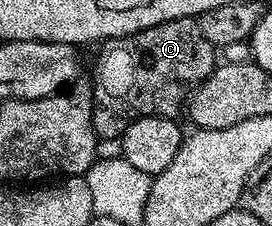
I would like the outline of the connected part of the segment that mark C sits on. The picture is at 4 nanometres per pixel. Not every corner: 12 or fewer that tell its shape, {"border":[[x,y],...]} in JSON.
{"border":[[193,16],[105,41],[98,140],[177,117],[216,67]]}

